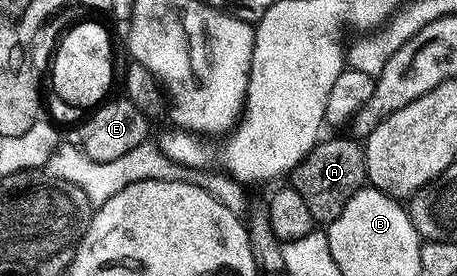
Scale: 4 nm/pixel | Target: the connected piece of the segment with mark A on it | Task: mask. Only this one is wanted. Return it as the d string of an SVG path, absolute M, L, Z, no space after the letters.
M353 137L330 138L319 141L311 148L308 156L300 160L300 164L288 175L289 185L294 187L300 196L304 196L308 209L312 211L315 223L328 224L344 212L344 204L352 200L357 190L367 185L366 151L361 141Z

